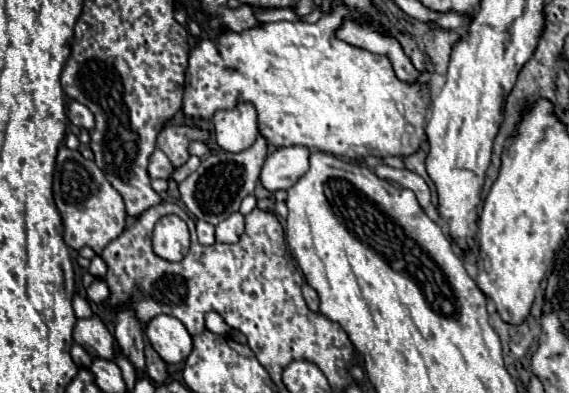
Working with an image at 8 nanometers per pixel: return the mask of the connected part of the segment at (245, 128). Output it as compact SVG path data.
M241 103L231 111L217 111L213 123L217 145L229 153L241 153L257 139L257 115L249 103Z

